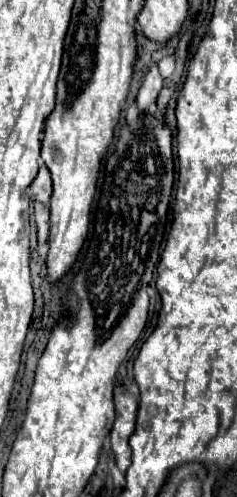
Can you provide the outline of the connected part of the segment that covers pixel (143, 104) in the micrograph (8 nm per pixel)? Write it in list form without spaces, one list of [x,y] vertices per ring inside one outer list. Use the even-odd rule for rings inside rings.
[[[152,65],[152,67],[148,69],[148,73],[144,75],[142,87],[140,87],[140,91],[138,91],[136,103],[138,103],[140,113],[144,113],[144,111],[150,107],[150,103],[156,101],[160,89],[162,89],[162,75],[160,75],[160,71],[158,71],[158,65]]]

